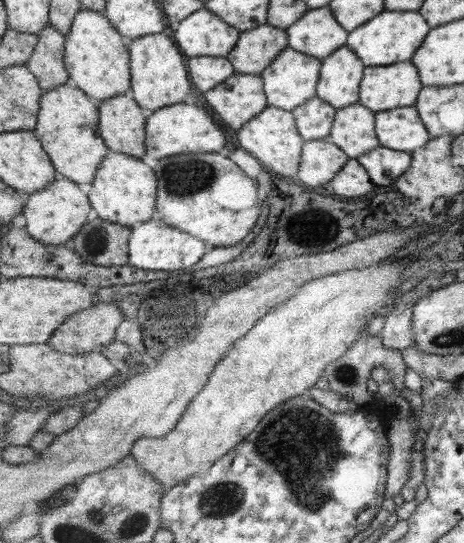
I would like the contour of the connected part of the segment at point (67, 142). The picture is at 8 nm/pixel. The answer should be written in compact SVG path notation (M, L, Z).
M70 83L44 93L42 112L35 133L46 146L60 177L79 184L93 184L111 150L106 138L103 138L101 125L100 103L88 95L86 90Z

